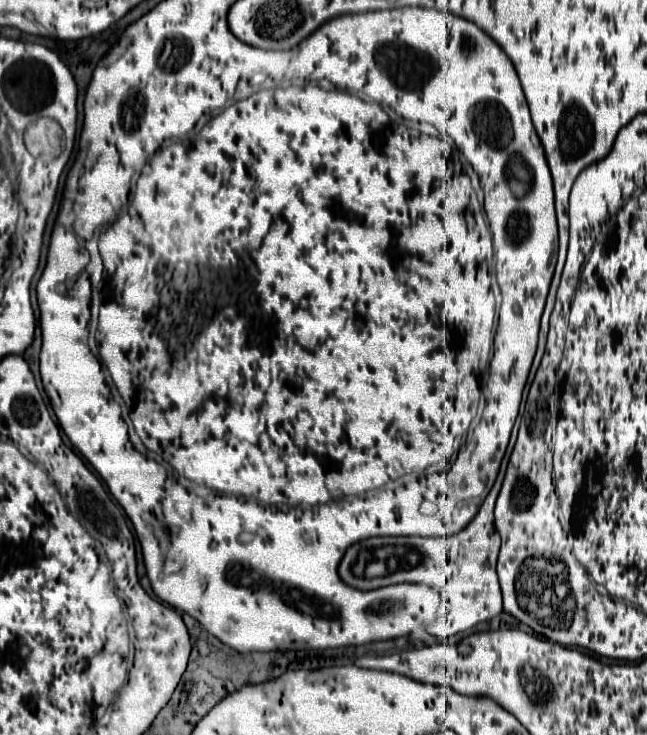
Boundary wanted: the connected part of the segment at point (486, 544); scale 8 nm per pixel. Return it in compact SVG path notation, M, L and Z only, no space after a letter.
M489 494L477 516L459 532L447 538L419 536L379 536L355 542L339 562L339 578L357 590L373 590L399 582L417 582L441 592L446 625L438 627L438 637L465 632L479 622L501 614L501 590L495 572L501 538L493 524L495 494Z

